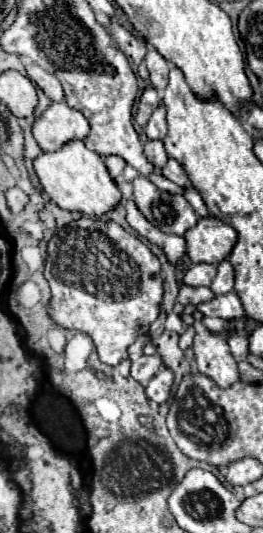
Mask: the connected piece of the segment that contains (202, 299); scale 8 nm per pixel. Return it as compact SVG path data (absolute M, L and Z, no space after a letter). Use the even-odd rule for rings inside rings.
M182 285L180 287L180 293L178 293L178 301L182 305L198 305L198 303L206 303L206 301L212 301L216 295L212 293L210 287L190 287L190 285Z

